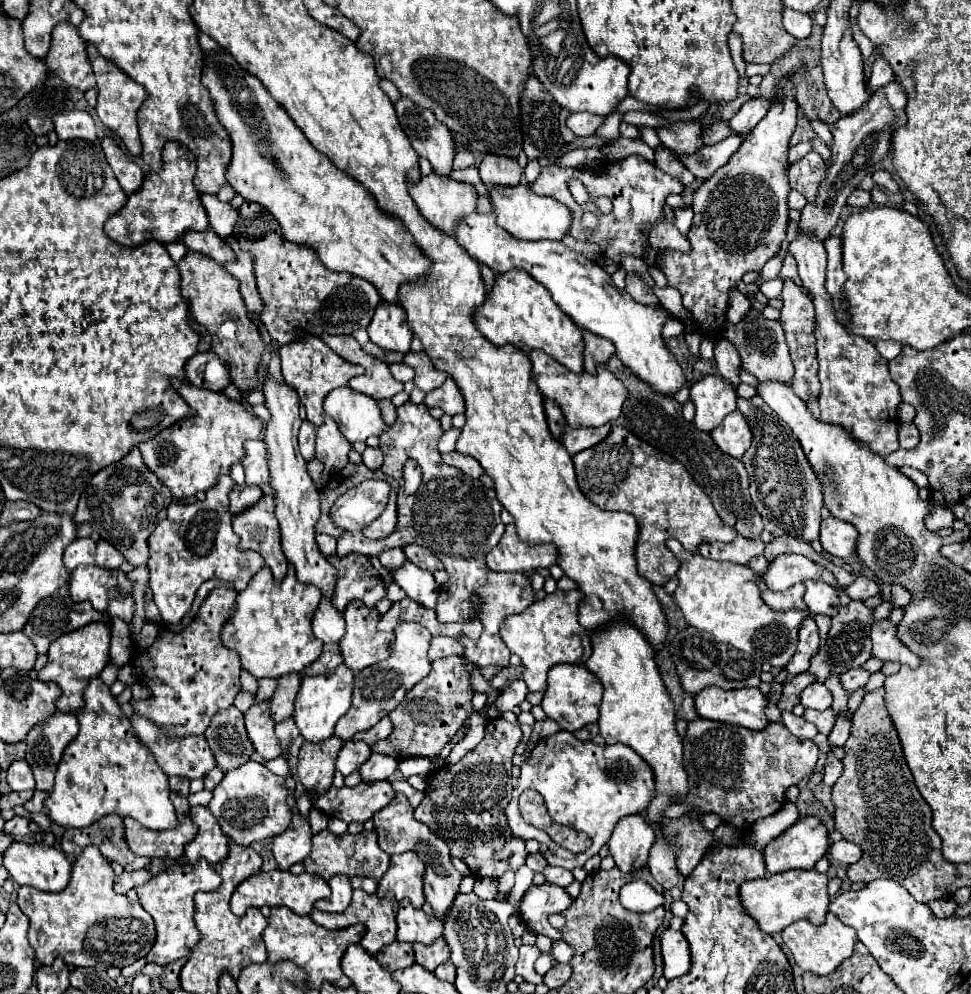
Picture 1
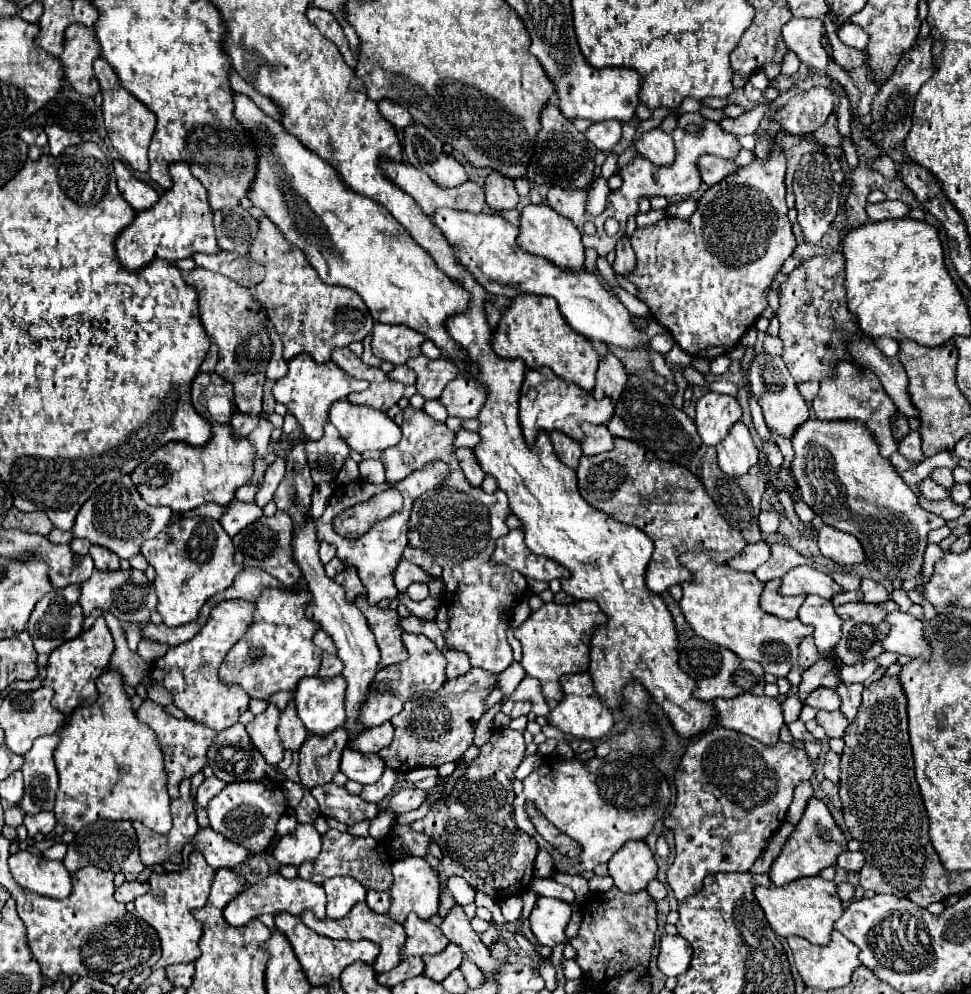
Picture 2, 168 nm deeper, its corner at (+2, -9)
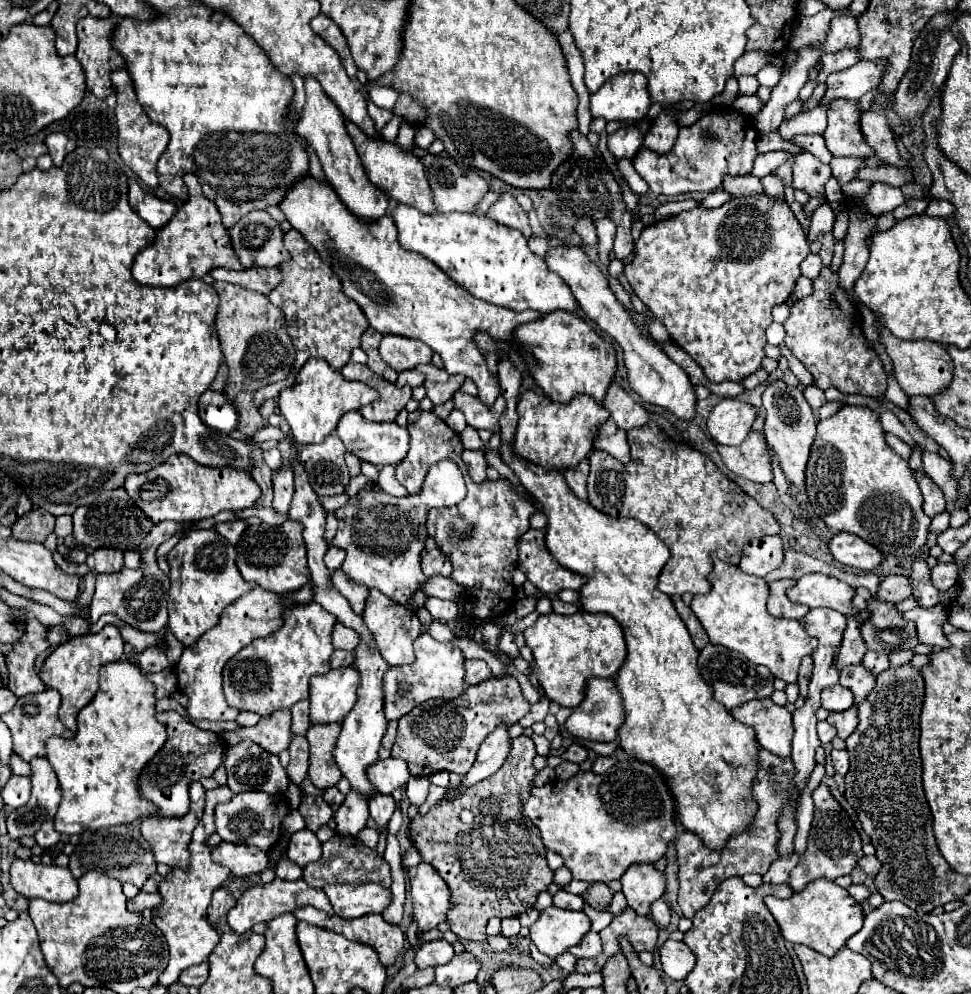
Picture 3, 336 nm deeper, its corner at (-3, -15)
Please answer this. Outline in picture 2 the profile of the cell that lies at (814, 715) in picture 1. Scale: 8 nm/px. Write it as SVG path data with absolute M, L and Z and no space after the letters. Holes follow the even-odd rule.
M820 710L818 716L816 716L816 720L826 730L826 736L828 738L840 738L844 734L844 730L848 728L848 724L850 724L840 710L834 710L834 712Z

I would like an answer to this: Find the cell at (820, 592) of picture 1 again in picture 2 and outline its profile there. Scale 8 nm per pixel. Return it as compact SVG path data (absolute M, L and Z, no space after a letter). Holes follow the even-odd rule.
M806 596L804 604L800 606L798 620L814 628L812 636L820 654L830 652L838 644L842 634L842 618L836 614L832 602L818 596Z

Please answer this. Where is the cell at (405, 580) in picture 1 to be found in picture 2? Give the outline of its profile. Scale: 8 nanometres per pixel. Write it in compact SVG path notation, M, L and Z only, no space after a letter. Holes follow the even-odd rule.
M416 582L416 584L412 584L408 590L406 590L406 594L410 596L410 600L414 600L414 602L420 602L420 600L424 600L424 598L428 598L428 586L426 584L422 584L422 582Z

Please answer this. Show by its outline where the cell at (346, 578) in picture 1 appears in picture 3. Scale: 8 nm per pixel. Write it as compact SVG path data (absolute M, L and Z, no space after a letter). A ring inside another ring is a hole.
M335 570L335 572L331 574L331 580L333 580L335 588L349 600L351 608L353 608L357 614L361 614L363 608L365 608L365 600L367 600L367 588L361 586L361 584L351 582L351 580L343 574L343 570Z

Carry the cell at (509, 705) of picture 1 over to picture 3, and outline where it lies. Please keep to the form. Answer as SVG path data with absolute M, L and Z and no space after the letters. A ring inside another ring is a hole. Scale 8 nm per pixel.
M541 698L537 704L533 704L531 706L531 712L527 712L527 716L523 716L521 720L519 720L519 724L523 726L523 728L527 728L527 726L533 726L535 722L541 722L541 720L545 720L545 716L547 716L547 712L549 712L549 698Z

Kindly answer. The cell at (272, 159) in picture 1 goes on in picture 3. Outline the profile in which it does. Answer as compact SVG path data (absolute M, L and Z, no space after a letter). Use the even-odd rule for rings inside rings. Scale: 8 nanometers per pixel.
M311 174L299 178L279 202L287 222L303 234L323 262L327 262L341 280L343 294L353 298L365 312L369 324L381 334L399 334L421 340L443 358L445 370L471 378L479 390L483 404L493 404L499 396L499 384L489 374L485 356L475 348L473 334L483 330L495 340L511 340L519 324L533 322L539 312L511 312L495 308L447 280L431 260L407 252L397 238L397 228L391 216L381 216L375 222L365 222L355 216L331 188L327 180L317 180Z

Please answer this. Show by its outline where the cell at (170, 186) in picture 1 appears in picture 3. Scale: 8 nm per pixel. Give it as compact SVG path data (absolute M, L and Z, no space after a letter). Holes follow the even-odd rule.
M185 174L183 176L183 182L189 190L189 198L187 202L175 212L173 220L169 220L163 228L157 230L155 234L155 240L143 248L137 256L135 256L135 262L133 262L133 278L143 284L143 286L175 286L187 278L199 278L199 276L205 276L211 268L217 268L217 266L223 266L223 268L231 268L231 270L243 270L239 258L235 256L233 252L233 246L231 246L231 240L229 240L229 234L227 234L227 228L221 224L221 214L219 210L215 208L215 204L211 200L207 200L207 196L203 196L203 190L199 188L199 182L195 180L195 176L191 174Z

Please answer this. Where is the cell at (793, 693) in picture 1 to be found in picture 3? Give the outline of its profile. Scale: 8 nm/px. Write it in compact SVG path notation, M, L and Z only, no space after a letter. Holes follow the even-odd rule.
M861 612L857 614L855 618L851 618L847 622L847 630L843 634L843 642L841 642L841 650L837 654L837 668L839 672L845 668L845 666L853 666L853 664L861 664L861 658L863 654L867 652L863 640L861 640L861 634L859 634L859 626L861 622L869 616L869 612Z

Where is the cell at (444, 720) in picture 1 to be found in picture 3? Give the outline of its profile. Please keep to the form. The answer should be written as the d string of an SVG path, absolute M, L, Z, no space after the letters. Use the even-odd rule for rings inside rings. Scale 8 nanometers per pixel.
M513 676L491 678L483 684L469 686L463 694L445 700L427 700L417 704L411 714L399 720L397 740L393 744L393 758L403 758L409 764L411 776L429 776L441 770L465 774L475 762L475 754L485 736L499 724L515 724L529 712L519 682Z

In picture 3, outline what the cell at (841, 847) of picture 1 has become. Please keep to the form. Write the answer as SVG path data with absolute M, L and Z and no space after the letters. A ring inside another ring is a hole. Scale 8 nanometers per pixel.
M863 856L861 860L859 860L859 864L857 864L865 874L871 874L871 876L875 876L877 872L879 872L879 868L881 868L881 862L875 858L875 856Z

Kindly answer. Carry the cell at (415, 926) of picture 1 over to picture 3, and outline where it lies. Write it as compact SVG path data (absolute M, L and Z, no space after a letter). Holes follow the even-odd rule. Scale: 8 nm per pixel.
M433 940L433 942L425 942L415 956L415 964L417 968L427 968L427 966L439 966L439 964L447 964L453 958L453 946L447 940Z

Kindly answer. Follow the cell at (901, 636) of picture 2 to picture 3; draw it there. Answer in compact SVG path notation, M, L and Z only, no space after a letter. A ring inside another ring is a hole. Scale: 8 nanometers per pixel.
M935 604L931 608L913 608L903 614L905 620L913 620L917 628L917 638L921 644L929 644L935 650L949 648L949 640L945 638L941 624L947 620L949 608L945 604Z

